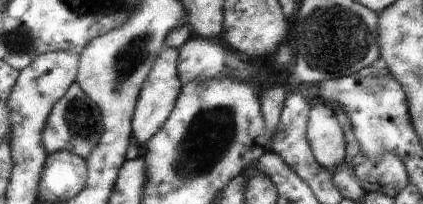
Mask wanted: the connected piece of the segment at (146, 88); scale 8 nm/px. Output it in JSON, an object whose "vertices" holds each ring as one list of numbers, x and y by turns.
{"vertices":[[166,48,160,57,154,61,152,71,142,86,132,116,132,133,138,143,147,143,156,132,160,131,165,121,171,116,172,109,178,103,179,93,182,91,183,82,179,77,179,49]]}

